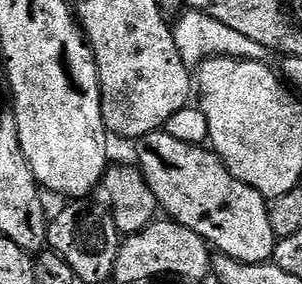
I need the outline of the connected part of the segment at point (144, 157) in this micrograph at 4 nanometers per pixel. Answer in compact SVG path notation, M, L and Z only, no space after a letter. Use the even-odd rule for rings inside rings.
M165 131L140 137L137 145L139 145L137 168L143 174L145 183L151 188L160 210L170 220L189 227L189 231L204 237L208 246L214 247L218 252L229 255L238 261L261 263L262 261L270 262L274 258L277 238L269 223L268 198L262 197L257 190L249 187L245 182L238 181L223 166L223 162L214 151L201 145L180 143Z

